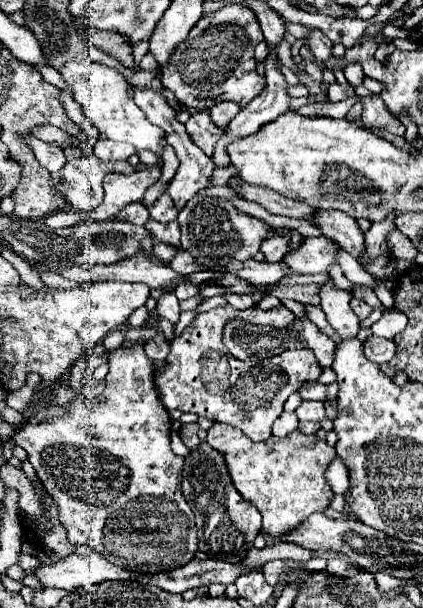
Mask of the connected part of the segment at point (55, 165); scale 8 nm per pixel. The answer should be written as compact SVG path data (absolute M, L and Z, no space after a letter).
M35 136L29 138L29 146L33 148L41 166L45 166L51 172L57 172L59 168L65 166L65 154L63 154L61 148L53 146L53 144L47 144L47 142L41 142L41 140L39 140L37 146L33 146L33 142L35 142Z

